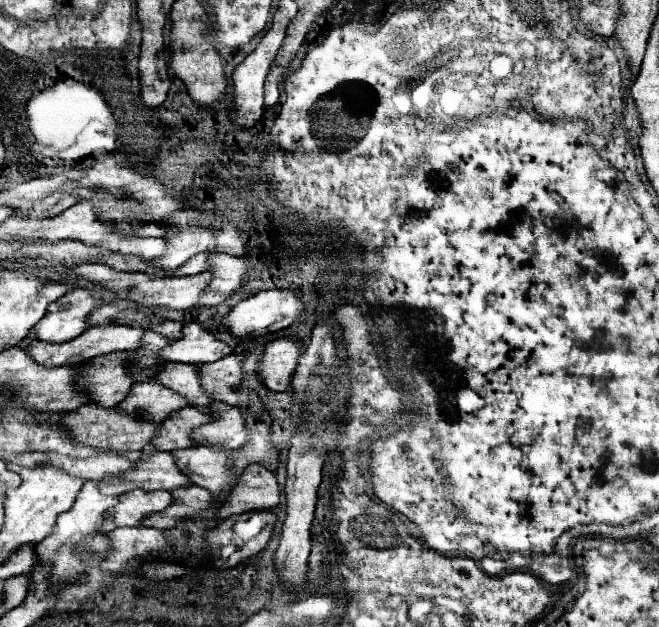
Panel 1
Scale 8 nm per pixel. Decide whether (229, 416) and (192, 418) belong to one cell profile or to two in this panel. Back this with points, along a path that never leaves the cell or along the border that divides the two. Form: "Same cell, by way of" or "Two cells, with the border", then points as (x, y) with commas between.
Two cells, with the border (199, 446), (199, 443), (192, 439), (191, 434), (197, 428), (211, 423), (213, 421), (211, 414)

